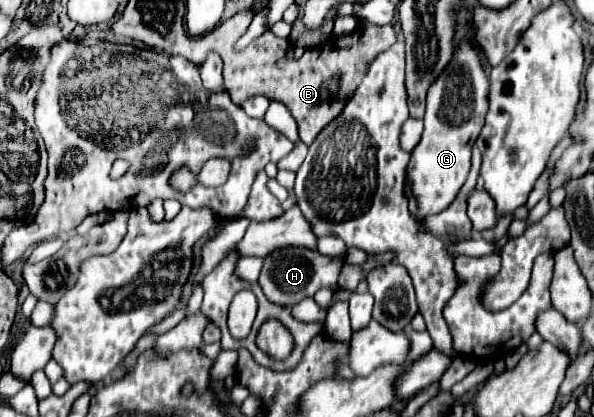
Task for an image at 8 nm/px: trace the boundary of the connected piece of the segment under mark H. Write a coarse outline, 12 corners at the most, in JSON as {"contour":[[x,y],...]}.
{"contour":[[307,247],[275,249],[259,285],[291,307],[333,287],[339,257]]}

